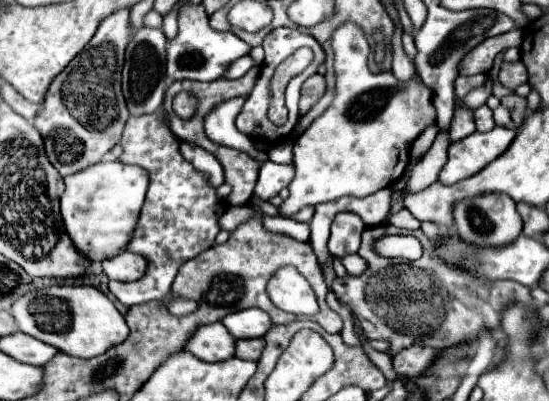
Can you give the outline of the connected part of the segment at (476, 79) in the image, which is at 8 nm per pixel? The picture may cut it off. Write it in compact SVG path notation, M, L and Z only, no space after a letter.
M479 73L472 76L458 76L457 79L455 79L455 95L457 97L465 97L473 87L477 87L477 85L483 85L485 83L487 78L486 73Z

